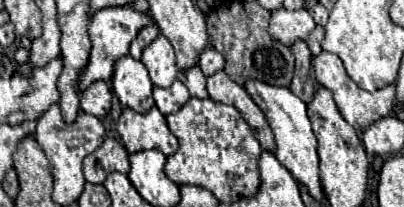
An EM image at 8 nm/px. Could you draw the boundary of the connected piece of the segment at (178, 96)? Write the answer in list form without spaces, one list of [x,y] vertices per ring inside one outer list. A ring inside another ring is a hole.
[[[176,79],[176,81],[172,83],[172,87],[168,87],[168,89],[154,87],[152,95],[154,95],[156,107],[160,109],[162,115],[176,113],[176,111],[190,99],[190,93],[188,93],[188,89],[184,87],[184,83],[182,83],[180,79]]]

